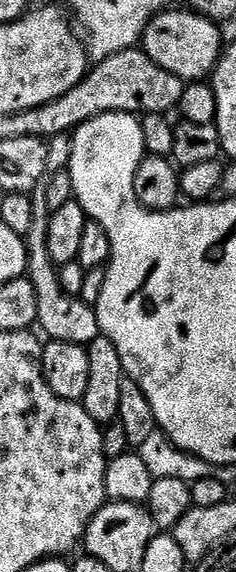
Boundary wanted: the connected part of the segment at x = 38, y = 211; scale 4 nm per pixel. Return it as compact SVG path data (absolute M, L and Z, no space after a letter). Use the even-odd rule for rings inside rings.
M48 179L40 180L33 188L31 193L33 197L33 209L35 210L35 220L31 222L31 228L27 237L29 246L29 270L27 278L35 286L35 298L39 298L39 314L37 315L37 324L46 332L49 340L58 340L59 342L71 342L72 344L84 344L86 346L92 342L96 336L101 335L101 327L97 321L97 314L92 304L84 304L80 298L67 294L61 285L61 273L58 265L51 262L51 254L47 254L47 226L49 225L49 207L45 199L47 198Z

